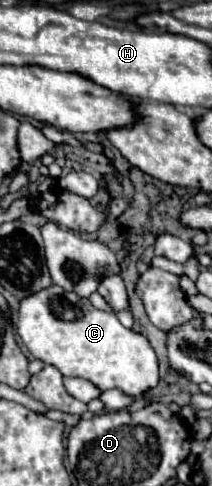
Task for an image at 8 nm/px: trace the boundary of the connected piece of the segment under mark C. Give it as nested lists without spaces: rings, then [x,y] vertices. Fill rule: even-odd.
[[[50,286],[20,302],[18,336],[34,358],[54,364],[64,376],[84,378],[98,390],[118,388],[126,396],[140,396],[158,386],[158,358],[146,336],[124,328],[114,314],[96,310],[88,300],[80,300],[82,316],[72,322],[58,316],[58,306],[66,306],[66,292],[58,286]]]

